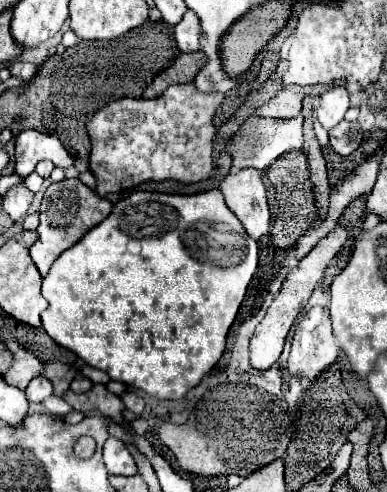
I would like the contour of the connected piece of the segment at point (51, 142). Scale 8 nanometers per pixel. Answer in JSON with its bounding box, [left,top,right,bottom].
[14,130,74,178]

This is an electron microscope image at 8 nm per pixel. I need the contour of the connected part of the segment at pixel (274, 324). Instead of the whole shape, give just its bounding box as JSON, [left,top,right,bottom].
[250,226,348,370]

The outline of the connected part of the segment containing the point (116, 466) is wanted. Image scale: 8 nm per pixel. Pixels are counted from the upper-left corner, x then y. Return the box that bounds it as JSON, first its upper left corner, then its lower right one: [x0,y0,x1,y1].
[104,438,138,476]

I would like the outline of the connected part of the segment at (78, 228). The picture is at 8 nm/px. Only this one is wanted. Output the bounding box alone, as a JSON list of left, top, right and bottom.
[30,178,112,276]

